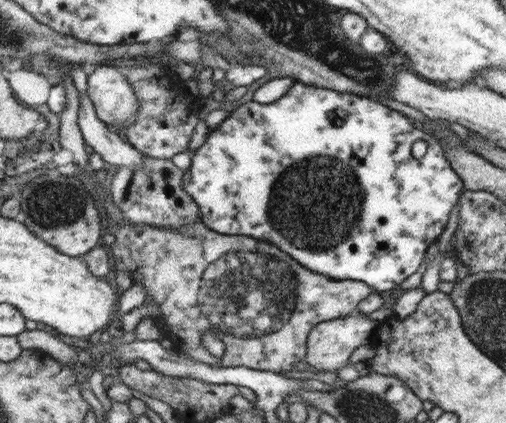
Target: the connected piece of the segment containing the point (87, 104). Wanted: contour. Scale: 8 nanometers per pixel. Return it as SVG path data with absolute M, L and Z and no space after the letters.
M88 92L81 98L79 125L87 145L102 156L109 166L117 169L122 166L143 167L145 154L127 140L122 140L122 136L108 130L108 123L97 115L95 104Z

